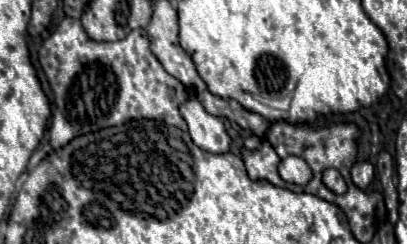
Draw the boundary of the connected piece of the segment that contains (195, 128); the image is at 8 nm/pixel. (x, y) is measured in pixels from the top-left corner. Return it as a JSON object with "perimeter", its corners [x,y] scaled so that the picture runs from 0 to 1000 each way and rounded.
{"perimeter":[[[462,402],[442,426],[442,467],[462,508],[467,566],[482,598],[491,598],[506,623],[545,631],[565,615],[565,557],[550,533],[550,508],[511,467],[486,402]]]}

